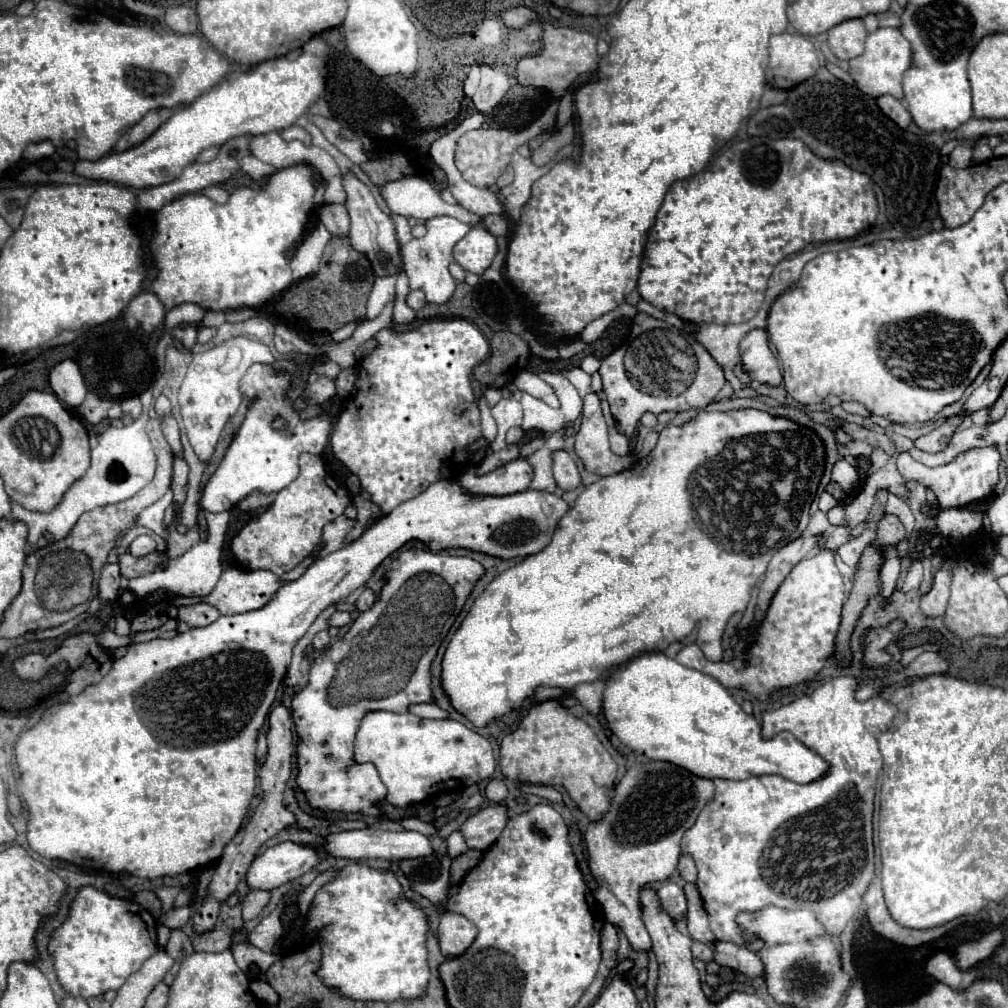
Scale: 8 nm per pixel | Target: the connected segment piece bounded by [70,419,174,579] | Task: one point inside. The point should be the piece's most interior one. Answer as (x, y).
(95, 533)

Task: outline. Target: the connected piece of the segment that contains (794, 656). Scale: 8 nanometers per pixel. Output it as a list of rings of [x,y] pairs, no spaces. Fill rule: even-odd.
[[[822,549],[812,559],[802,559],[774,593],[766,617],[748,627],[750,639],[740,639],[730,661],[710,661],[698,645],[686,645],[676,655],[684,667],[718,679],[728,689],[744,689],[758,701],[768,701],[780,689],[810,683],[836,651],[836,633],[844,603],[844,583],[834,563],[834,553]]]

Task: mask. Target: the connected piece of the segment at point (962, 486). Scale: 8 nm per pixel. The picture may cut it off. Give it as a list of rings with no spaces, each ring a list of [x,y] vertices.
[[[972,447],[964,453],[960,453],[948,465],[936,467],[936,469],[930,469],[926,465],[914,461],[910,457],[910,453],[900,453],[900,457],[898,457],[898,471],[902,473],[902,477],[906,481],[918,479],[926,487],[930,487],[938,495],[940,507],[944,507],[944,509],[966,507],[974,501],[984,501],[984,499],[996,495],[996,485],[1000,481],[998,469],[1000,469],[1000,453],[996,447]]]

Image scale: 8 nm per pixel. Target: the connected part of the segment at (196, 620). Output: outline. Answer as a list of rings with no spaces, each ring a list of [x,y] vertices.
[[[198,603],[198,605],[190,605],[190,607],[180,607],[178,615],[180,615],[180,621],[184,621],[188,627],[206,627],[206,625],[214,623],[221,613],[208,603]]]

